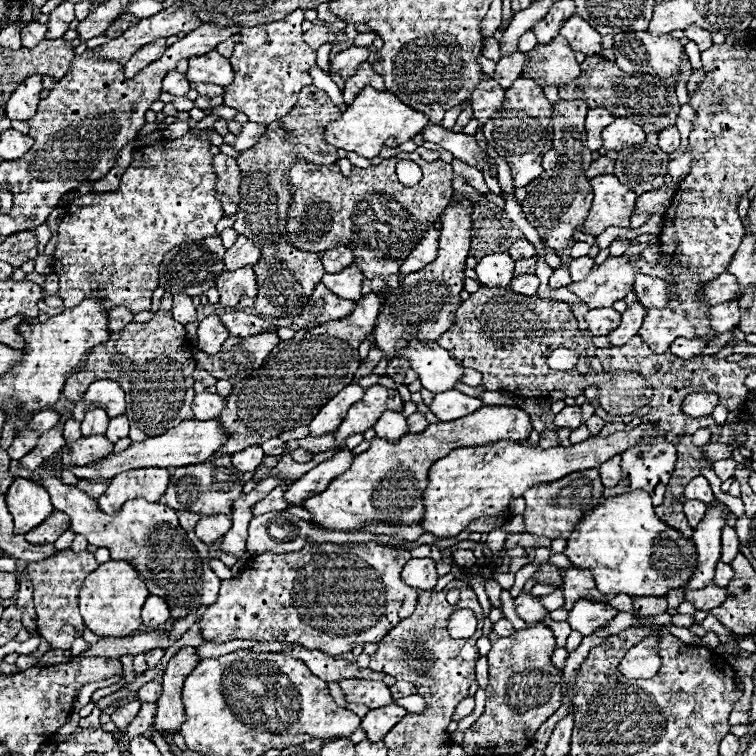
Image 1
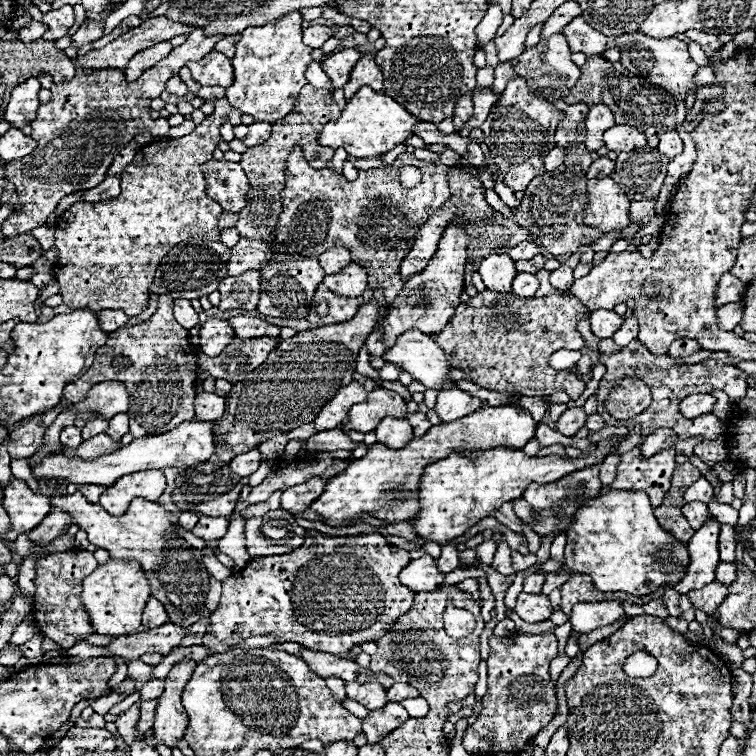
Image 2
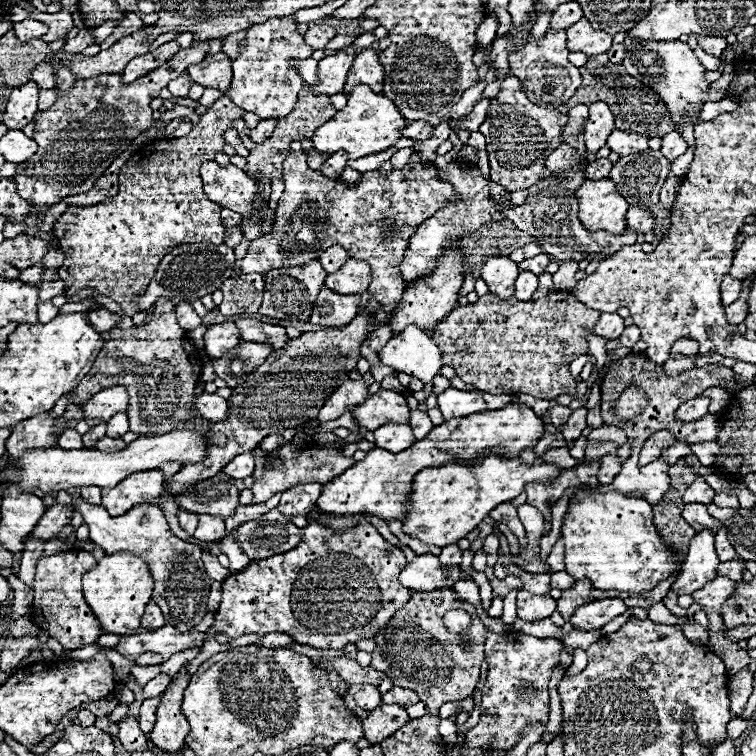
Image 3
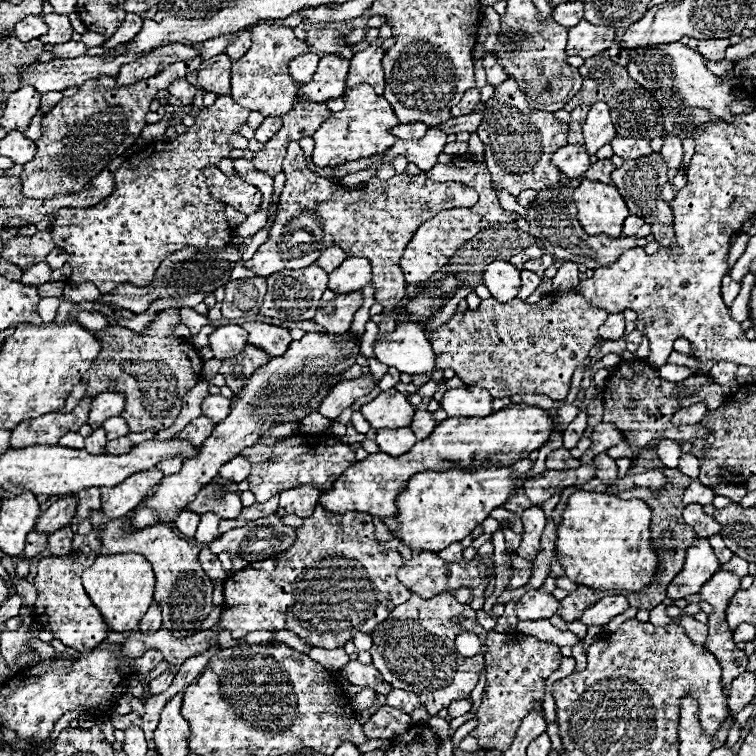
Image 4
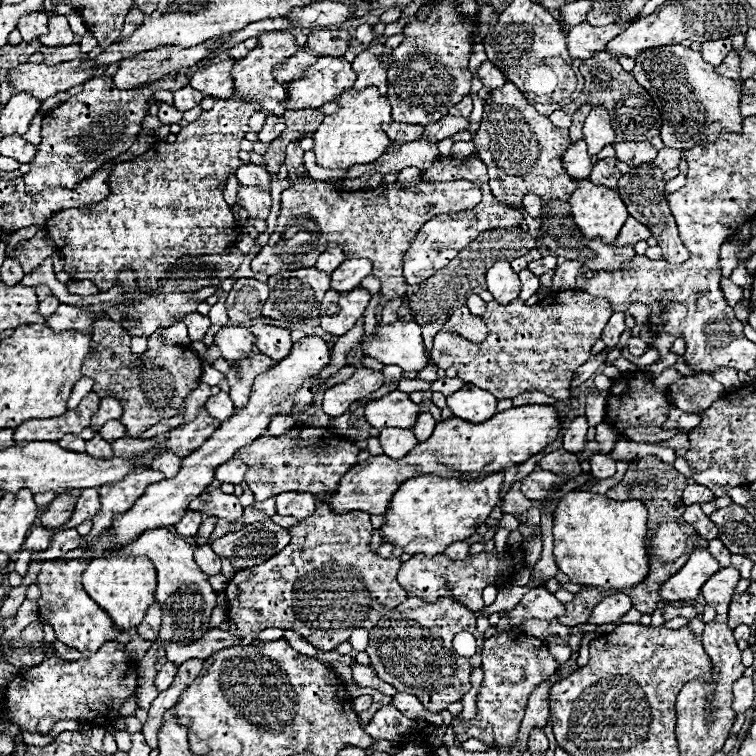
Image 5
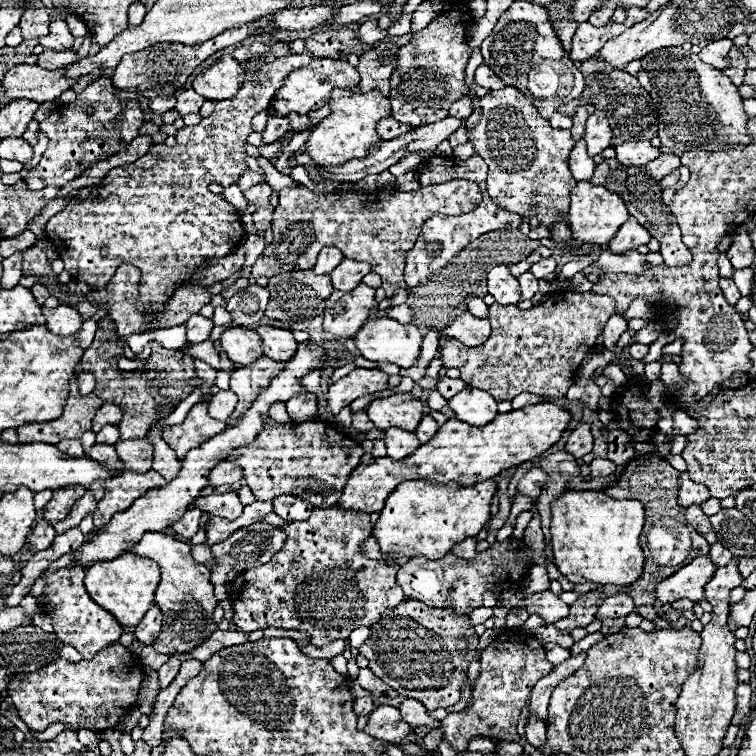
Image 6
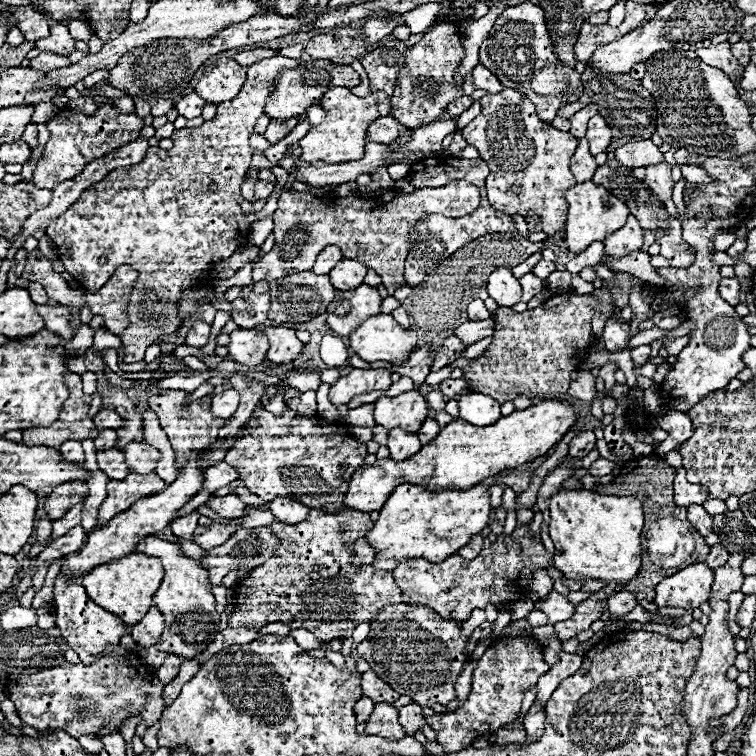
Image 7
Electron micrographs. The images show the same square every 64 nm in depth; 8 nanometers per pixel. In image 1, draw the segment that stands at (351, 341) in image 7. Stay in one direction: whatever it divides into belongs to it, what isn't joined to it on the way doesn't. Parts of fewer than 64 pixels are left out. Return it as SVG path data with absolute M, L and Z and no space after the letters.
M418 338L400 340L396 358L406 358L422 386L434 394L452 390L456 382L462 382L462 366L458 366L448 350L440 348L436 342Z

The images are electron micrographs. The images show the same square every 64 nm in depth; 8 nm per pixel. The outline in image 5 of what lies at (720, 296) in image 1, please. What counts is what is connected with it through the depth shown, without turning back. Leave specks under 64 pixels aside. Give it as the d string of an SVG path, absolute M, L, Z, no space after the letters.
M722 278L722 280L720 280L720 288L722 288L724 298L726 298L726 302L728 302L730 306L736 306L736 304L740 302L740 298L742 298L742 288L736 286L736 284L732 284L730 278Z

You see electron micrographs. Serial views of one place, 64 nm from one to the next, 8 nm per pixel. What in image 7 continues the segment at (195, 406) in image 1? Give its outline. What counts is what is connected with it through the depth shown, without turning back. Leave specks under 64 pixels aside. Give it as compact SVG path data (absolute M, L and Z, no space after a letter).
M224 390L222 394L212 396L212 414L218 418L230 418L240 404L240 394L236 390Z

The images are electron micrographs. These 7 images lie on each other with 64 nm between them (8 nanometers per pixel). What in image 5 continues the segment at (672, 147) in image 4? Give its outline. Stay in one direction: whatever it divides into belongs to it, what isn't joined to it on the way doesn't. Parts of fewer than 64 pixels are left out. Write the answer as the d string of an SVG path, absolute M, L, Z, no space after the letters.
M662 148L662 150L658 150L654 166L658 166L662 172L678 168L678 164L680 164L680 150L674 150L674 148Z

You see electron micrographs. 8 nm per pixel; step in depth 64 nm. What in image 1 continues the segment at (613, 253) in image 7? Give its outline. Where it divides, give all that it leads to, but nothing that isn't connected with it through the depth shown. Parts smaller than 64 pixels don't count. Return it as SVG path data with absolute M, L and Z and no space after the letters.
M658 188L658 190L652 190L652 192L646 192L642 194L638 200L636 200L636 206L634 206L634 214L658 214L658 212L664 212L668 202L672 200L674 196L674 188Z

